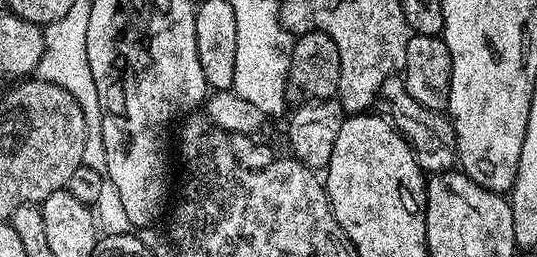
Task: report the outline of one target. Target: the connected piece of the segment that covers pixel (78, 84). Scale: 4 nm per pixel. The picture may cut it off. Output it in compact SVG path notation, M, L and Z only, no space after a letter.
M47 38L42 48L42 56L38 62L37 78L59 87L65 95L69 95L82 114L82 120L86 126L84 137L84 153L82 154L82 166L88 169L96 169L96 173L104 175L104 185L100 192L100 201L96 208L96 222L107 235L131 234L132 226L127 210L120 202L120 193L116 193L116 185L112 185L112 177L108 177L108 165L106 164L106 150L102 140L102 114L100 113L100 93L96 93L96 81L92 81L92 68L88 65L88 49L85 42L78 41L71 47L61 47L56 40Z

